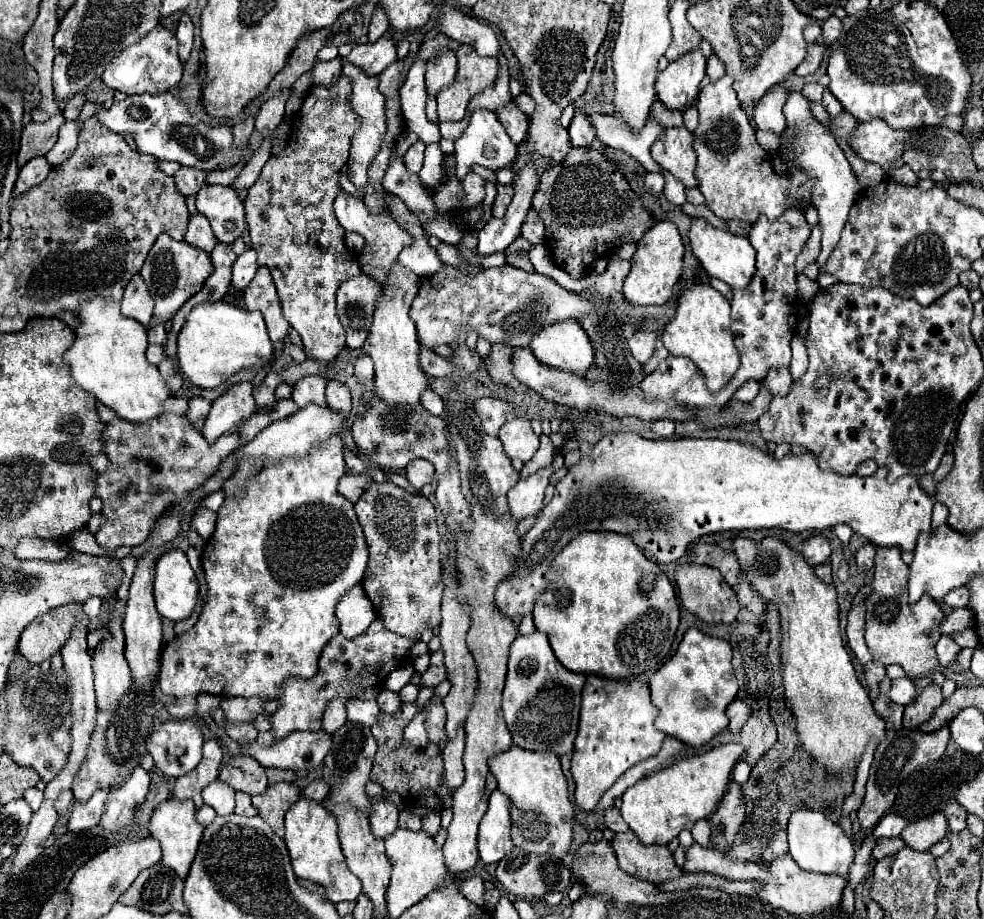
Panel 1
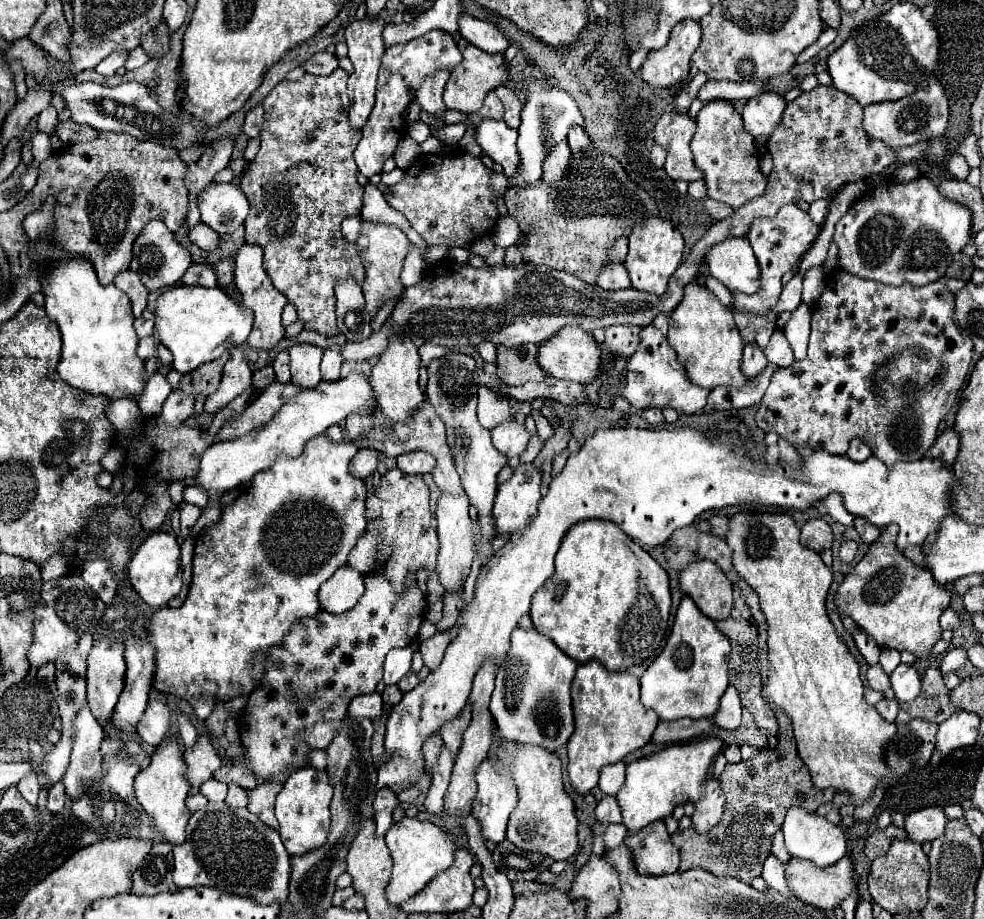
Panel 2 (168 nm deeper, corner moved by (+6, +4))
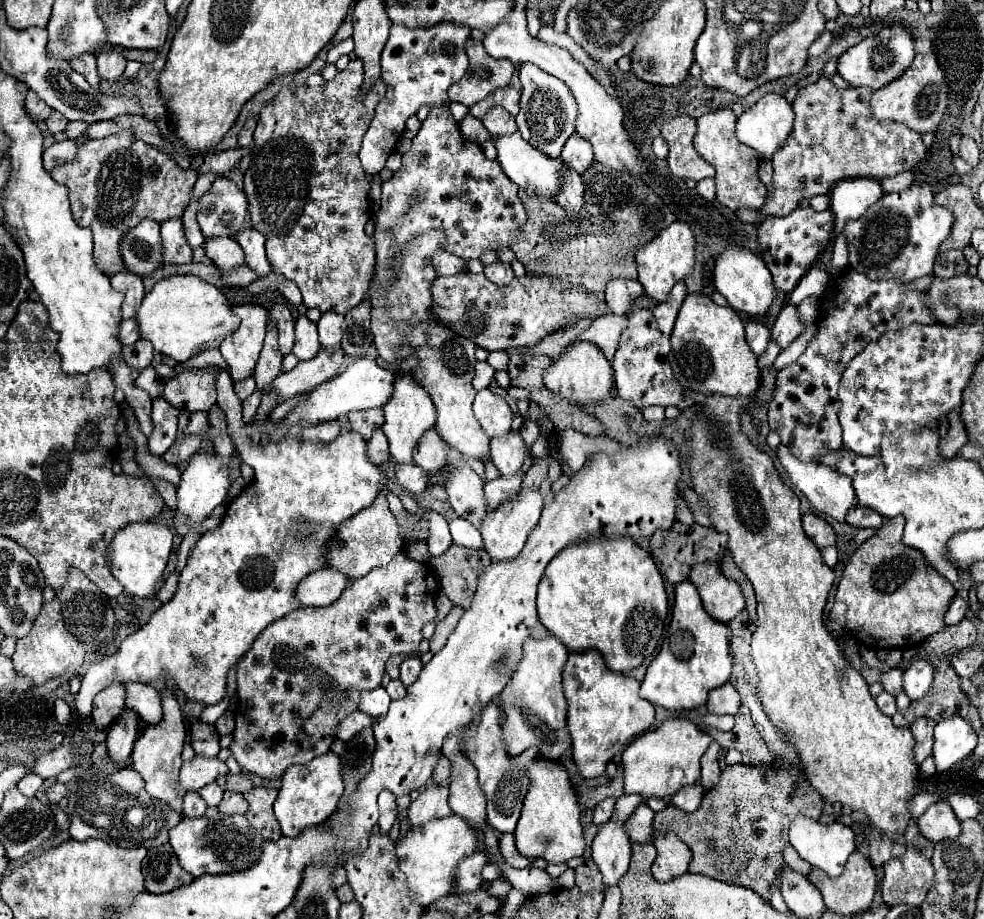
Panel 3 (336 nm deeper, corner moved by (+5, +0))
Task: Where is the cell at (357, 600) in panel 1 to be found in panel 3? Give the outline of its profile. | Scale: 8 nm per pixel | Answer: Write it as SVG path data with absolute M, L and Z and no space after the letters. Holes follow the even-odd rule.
M315 570L315 574L307 574L299 582L295 598L301 602L301 606L329 606L329 602L335 602L335 598L339 598L347 582L347 576L339 574L337 570Z

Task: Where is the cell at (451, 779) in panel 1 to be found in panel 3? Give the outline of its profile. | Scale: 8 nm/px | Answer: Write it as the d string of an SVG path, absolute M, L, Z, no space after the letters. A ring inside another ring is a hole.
M437 786L437 788L429 788L429 790L421 792L419 798L413 800L407 810L409 824L415 828L415 826L421 826L433 818L451 816L453 810L447 802L447 796L449 796L449 790L445 786Z

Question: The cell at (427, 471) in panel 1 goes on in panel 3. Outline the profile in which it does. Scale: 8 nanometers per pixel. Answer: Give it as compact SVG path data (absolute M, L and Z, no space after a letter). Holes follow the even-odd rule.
M431 428L419 440L419 446L415 450L415 464L433 474L447 464L447 456L449 456L449 444L437 434L435 428Z

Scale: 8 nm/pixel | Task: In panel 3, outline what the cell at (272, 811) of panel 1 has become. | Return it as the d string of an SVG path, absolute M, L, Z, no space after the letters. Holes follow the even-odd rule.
M253 788L251 792L245 794L245 800L249 802L247 810L247 820L249 824L261 832L263 838L267 840L279 840L281 830L277 824L277 818L273 814L273 802L277 798L275 788Z

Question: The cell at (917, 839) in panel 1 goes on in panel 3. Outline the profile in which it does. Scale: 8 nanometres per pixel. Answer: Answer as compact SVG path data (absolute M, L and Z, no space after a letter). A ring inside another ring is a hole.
M941 800L931 804L921 818L917 818L917 826L925 838L931 842L941 842L949 838L957 838L961 834L961 822L957 820L949 802Z

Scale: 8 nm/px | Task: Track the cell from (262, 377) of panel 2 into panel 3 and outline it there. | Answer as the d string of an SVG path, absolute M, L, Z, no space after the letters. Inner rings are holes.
M249 377L234 386L234 391L241 401L249 397L256 389L256 383L253 377Z

